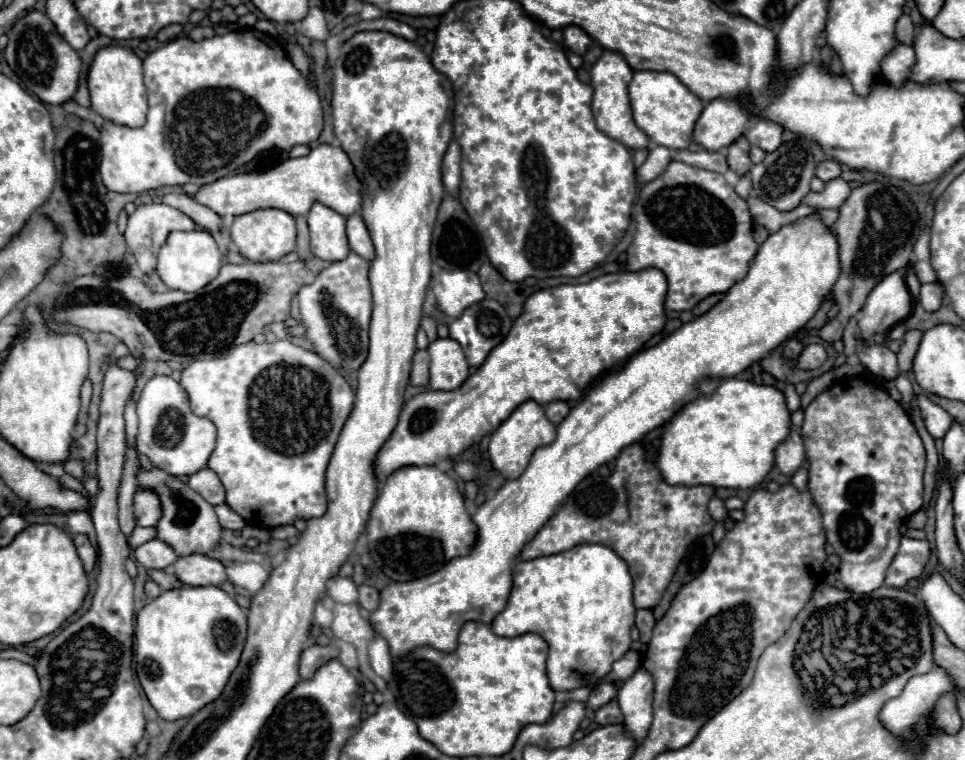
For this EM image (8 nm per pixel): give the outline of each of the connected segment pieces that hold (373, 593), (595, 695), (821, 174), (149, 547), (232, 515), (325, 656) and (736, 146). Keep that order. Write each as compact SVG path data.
M358 586L358 592L360 592L360 600L358 600L360 608L366 612L374 612L378 606L378 590L372 586Z
M602 682L602 684L598 684L596 688L592 688L586 706L588 706L590 710L598 710L600 706L608 704L610 700L614 700L616 694L618 694L618 690L616 690L616 686L614 686L612 682Z
M824 160L818 164L816 168L816 176L822 180L822 182L830 182L834 178L838 178L842 174L842 168L836 160Z
M150 540L134 550L134 558L138 564L142 564L146 570L166 570L170 564L178 560L174 550L164 544L162 540Z
M218 504L214 510L216 510L216 516L218 516L222 528L226 528L226 530L242 530L246 526L244 518L240 518L230 506Z
M312 644L308 648L304 648L302 656L300 656L300 666L298 666L298 672L300 672L300 678L302 680L308 680L312 678L312 674L324 664L324 662L330 662L332 658L338 656L338 648L334 644L328 644L328 646L318 646L318 644Z
M738 138L732 146L728 146L726 150L728 156L728 166L730 170L734 170L738 176L746 176L752 168L752 160L750 160L750 144L746 142L746 138Z

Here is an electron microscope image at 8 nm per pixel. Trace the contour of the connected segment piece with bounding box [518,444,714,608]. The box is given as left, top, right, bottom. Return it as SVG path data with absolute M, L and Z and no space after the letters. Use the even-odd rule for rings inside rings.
M632 444L626 450L632 450L624 456L634 458L634 472L628 468L628 478L624 478L624 472L618 472L618 476L614 474L606 480L592 474L580 482L558 512L530 542L524 544L518 560L560 554L586 542L610 546L630 568L634 578L634 606L654 608L668 588L686 548L698 536L708 534L714 528L714 520L706 510L708 500L714 496L714 488L670 486L662 480L652 462L644 462L644 450L638 444Z

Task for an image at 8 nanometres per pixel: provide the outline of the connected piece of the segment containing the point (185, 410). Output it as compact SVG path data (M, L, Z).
M154 376L146 382L138 402L138 454L148 456L148 460L170 472L172 476L192 476L202 470L216 444L216 428L210 420L192 414L188 406L186 390L170 376Z

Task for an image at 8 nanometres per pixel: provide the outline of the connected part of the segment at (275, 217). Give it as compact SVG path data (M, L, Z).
M254 210L236 216L230 226L230 236L238 246L240 254L250 262L270 262L296 250L296 222L294 216L284 210Z

